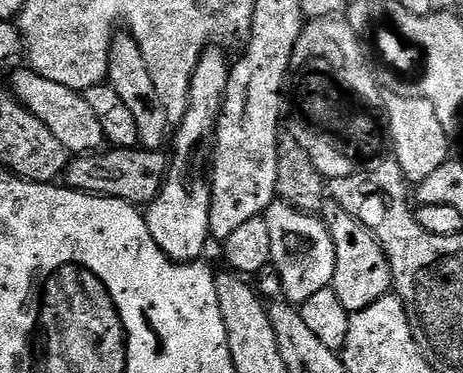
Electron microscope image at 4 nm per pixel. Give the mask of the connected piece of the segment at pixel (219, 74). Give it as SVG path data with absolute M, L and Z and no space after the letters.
M210 45L199 57L199 65L191 77L187 113L176 124L171 135L171 158L169 174L161 191L148 204L144 212L147 229L155 237L155 245L163 249L167 258L174 263L191 263L202 258L205 246L211 243L209 222L213 189L207 178L207 168L211 163L211 152L217 133L217 122L221 119L221 107L225 104L225 90L231 70L228 59L217 45Z

